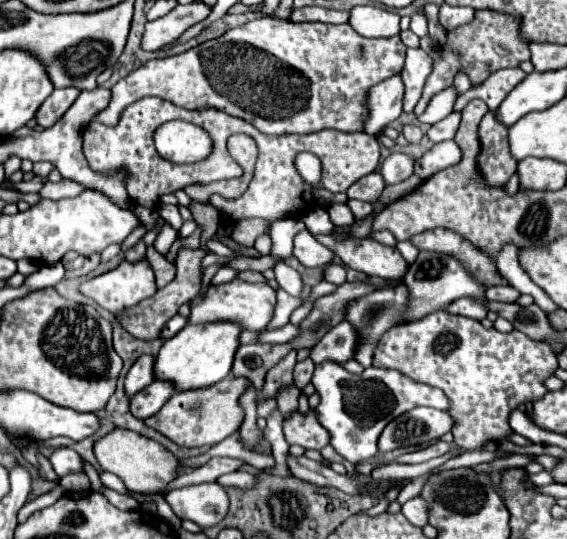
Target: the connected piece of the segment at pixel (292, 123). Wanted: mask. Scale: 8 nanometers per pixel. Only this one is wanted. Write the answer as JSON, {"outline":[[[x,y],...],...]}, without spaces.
{"outline":[[[266,16],[232,28],[224,36],[208,40],[184,54],[146,62],[112,88],[110,106],[94,120],[114,126],[126,106],[140,98],[156,96],[186,110],[222,110],[230,116],[254,124],[264,134],[310,134],[326,128],[340,132],[358,132],[362,130],[362,120],[366,114],[366,90],[398,74],[404,66],[404,58],[406,46],[402,44],[400,36],[378,40],[362,38],[350,24],[294,24],[290,20]]]}

